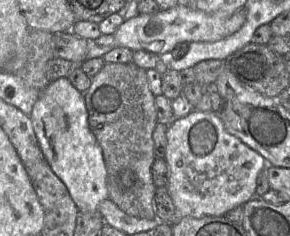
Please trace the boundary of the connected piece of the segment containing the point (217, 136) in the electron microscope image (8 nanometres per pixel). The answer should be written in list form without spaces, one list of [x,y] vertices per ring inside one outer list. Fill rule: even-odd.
[[[197,109],[169,124],[165,160],[169,166],[168,190],[177,214],[179,217],[193,218],[226,216],[233,208],[242,206],[257,196],[257,177],[268,165],[262,155],[226,130],[218,113]]]

